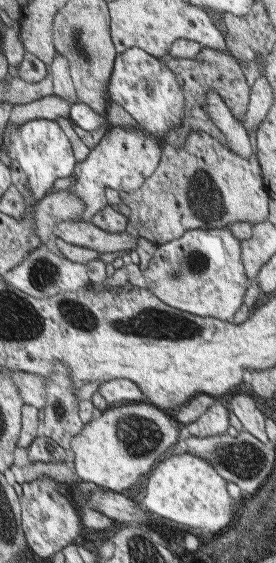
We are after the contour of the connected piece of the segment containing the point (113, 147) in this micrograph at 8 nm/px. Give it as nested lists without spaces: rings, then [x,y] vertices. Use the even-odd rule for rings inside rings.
[[[115,126],[105,132],[99,144],[90,150],[89,155],[83,162],[79,162],[75,168],[76,182],[68,188],[75,195],[78,195],[85,203],[85,211],[79,219],[91,222],[100,211],[107,207],[107,187],[127,193],[133,192],[146,183],[160,166],[162,160],[162,150],[157,140],[159,137],[146,131],[127,130],[121,126]],[[145,133],[148,133],[145,135]]]

